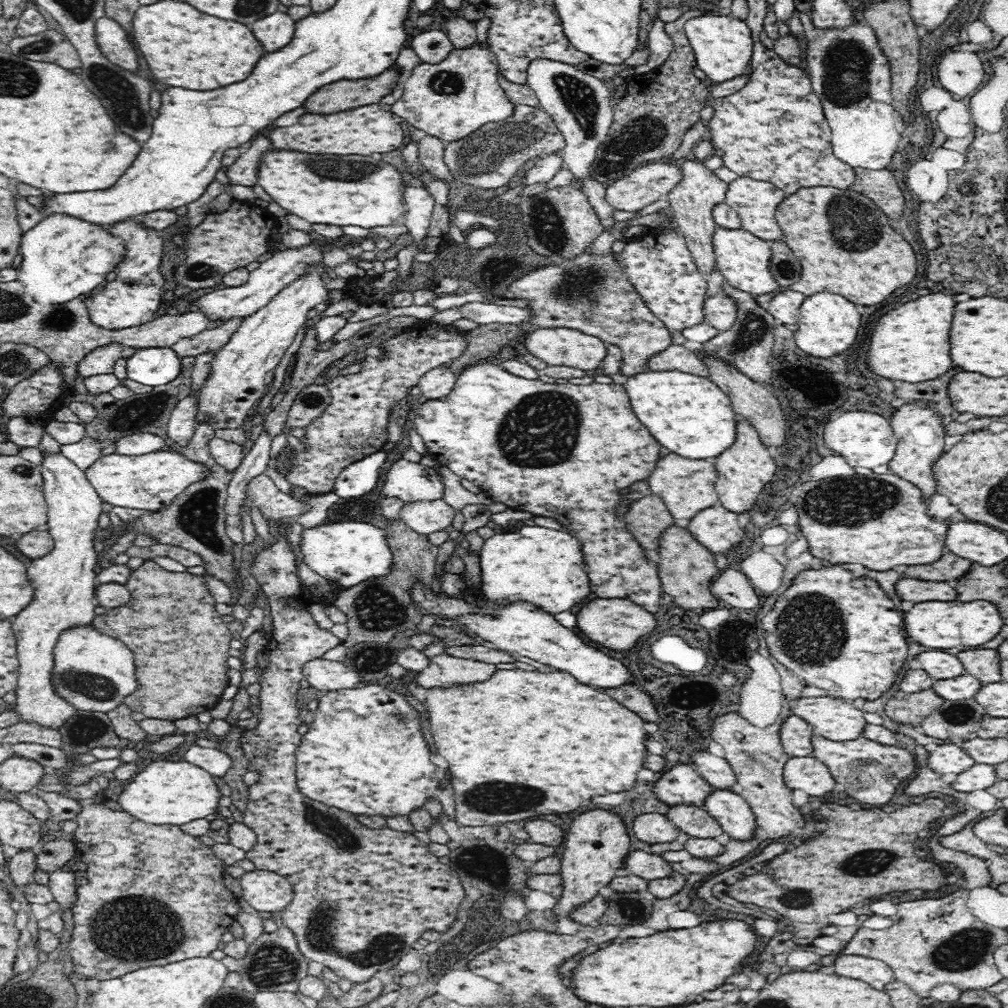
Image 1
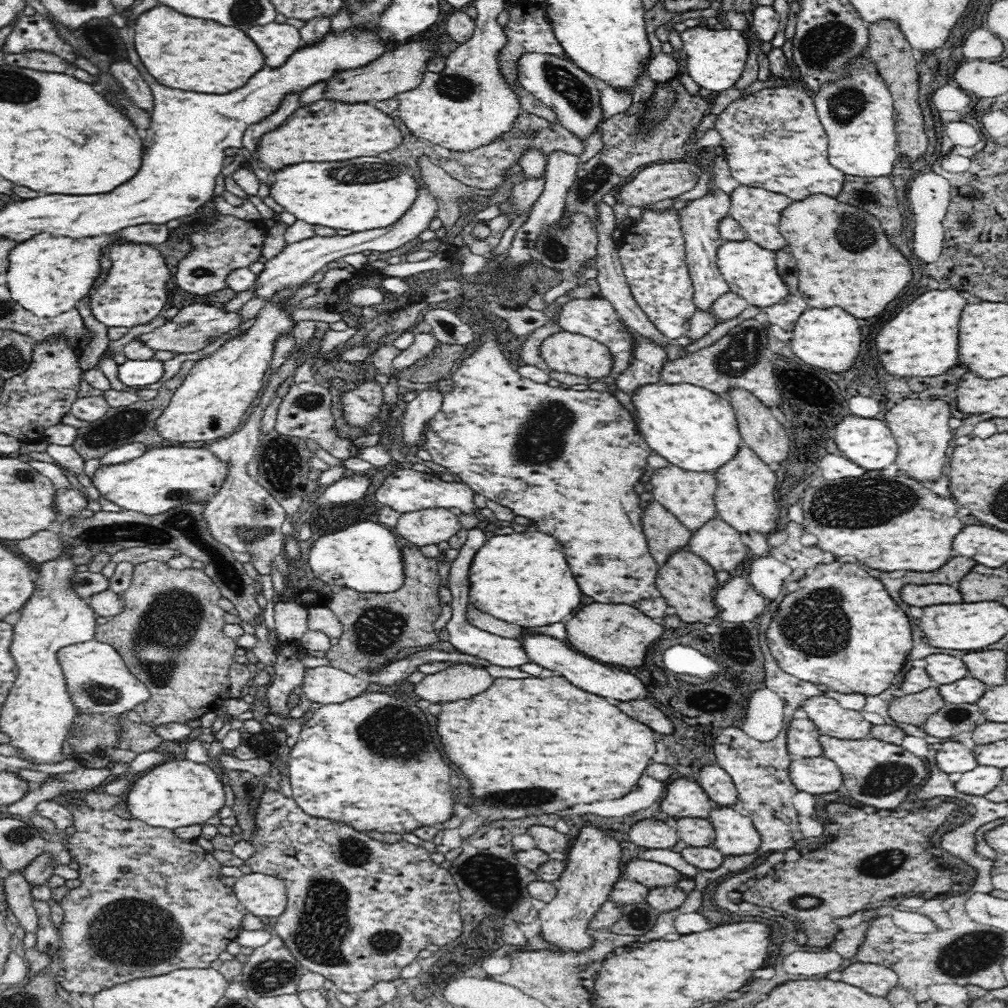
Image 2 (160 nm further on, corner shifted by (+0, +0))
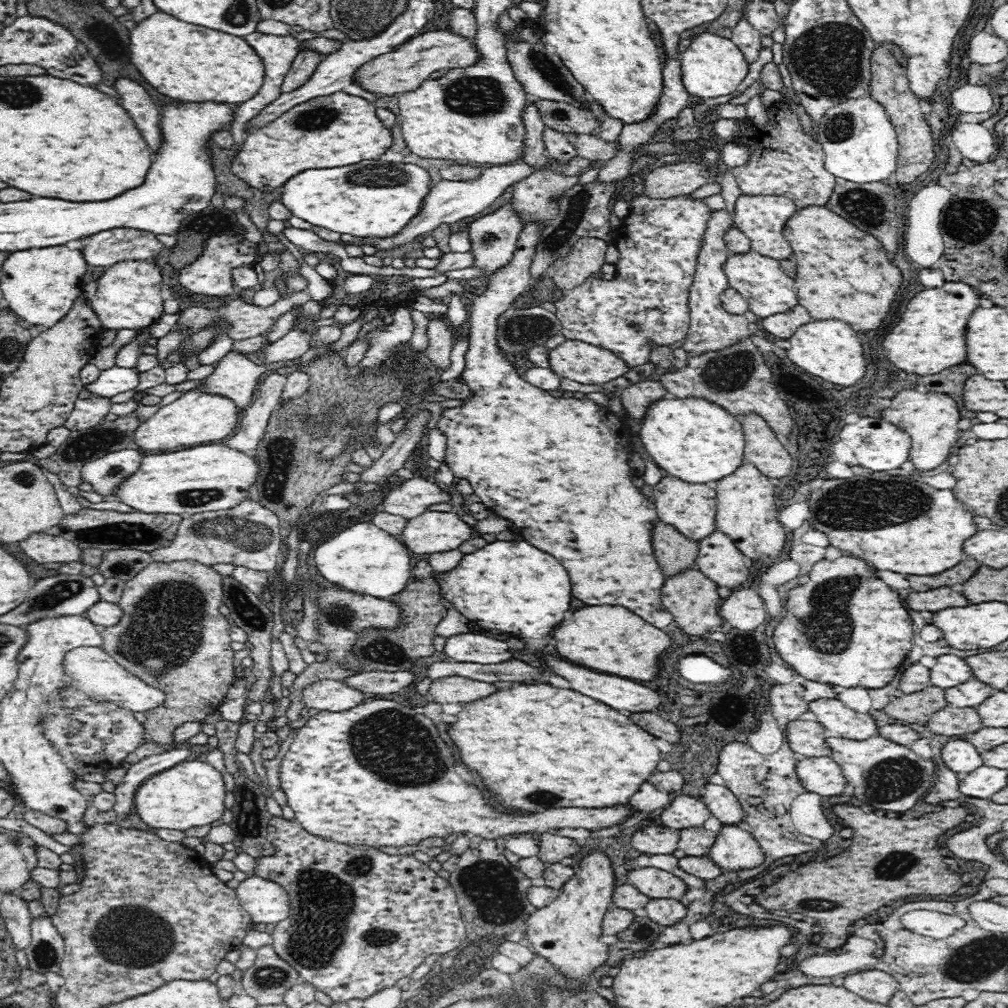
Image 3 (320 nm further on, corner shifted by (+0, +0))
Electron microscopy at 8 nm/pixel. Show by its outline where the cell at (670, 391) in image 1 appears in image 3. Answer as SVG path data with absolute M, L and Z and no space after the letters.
M660 397L650 402L640 423L644 448L667 475L713 485L744 462L745 436L739 418L706 397Z

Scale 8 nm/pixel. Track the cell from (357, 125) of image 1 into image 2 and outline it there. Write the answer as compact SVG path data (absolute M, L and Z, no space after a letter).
M324 99L298 108L284 124L266 132L258 143L255 158L273 173L294 165L294 160L342 162L360 156L378 156L380 152L390 152L401 142L402 133L394 125L392 115L382 112L380 105L350 105Z

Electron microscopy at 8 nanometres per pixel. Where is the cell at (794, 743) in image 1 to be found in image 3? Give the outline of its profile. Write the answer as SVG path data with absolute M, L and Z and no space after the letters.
M796 719L787 724L785 736L789 747L810 757L830 757L832 749L826 743L827 732L818 721Z

